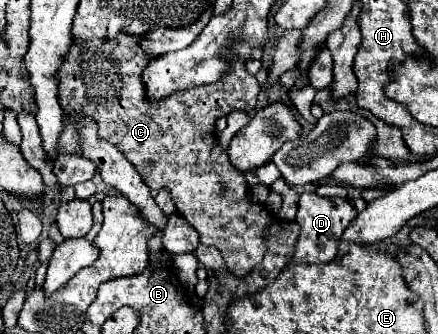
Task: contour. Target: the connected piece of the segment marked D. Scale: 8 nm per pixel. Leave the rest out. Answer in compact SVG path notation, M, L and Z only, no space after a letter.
M303 192L299 198L299 210L295 218L297 224L301 226L301 234L291 262L311 262L311 264L331 262L337 254L341 234L345 232L345 228L351 224L355 216L357 216L357 210L345 198L321 198L317 194Z

